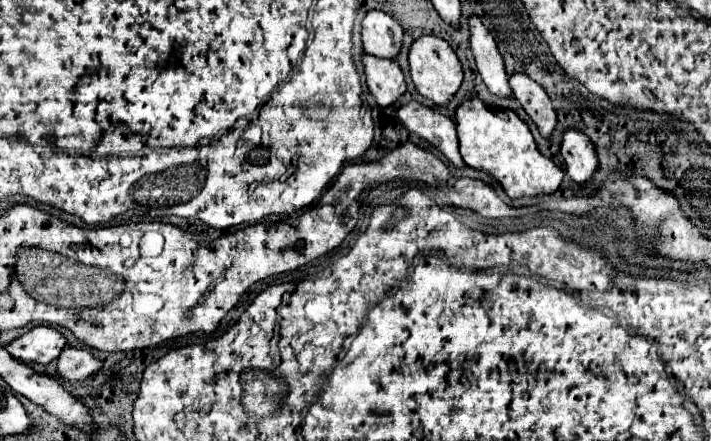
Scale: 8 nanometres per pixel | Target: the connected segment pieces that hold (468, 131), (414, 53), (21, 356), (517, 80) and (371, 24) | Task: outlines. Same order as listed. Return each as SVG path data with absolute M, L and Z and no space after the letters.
M474 97L458 107L456 123L460 155L466 165L492 175L510 199L550 195L560 187L564 171L538 151L528 125L514 111L496 111Z
M422 35L420 39L412 43L408 61L410 61L410 75L416 85L416 91L424 95L426 99L434 101L434 105L448 105L452 97L456 95L456 91L460 89L462 79L464 79L460 59L454 53L454 49L436 35Z
M34 327L16 341L8 343L6 351L22 363L48 365L50 361L60 357L64 347L66 339L54 327Z
M522 73L512 75L510 85L514 91L514 99L524 107L530 119L538 125L540 135L546 141L550 141L558 119L556 119L556 111L546 91L536 81L532 81L528 75L522 75Z
M368 11L362 21L362 41L368 55L396 59L402 49L402 37L402 25L382 11Z

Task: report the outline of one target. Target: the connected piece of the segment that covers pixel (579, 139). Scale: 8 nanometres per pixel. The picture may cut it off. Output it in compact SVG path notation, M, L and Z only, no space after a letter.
M568 129L564 133L560 151L566 161L566 173L574 183L584 185L592 179L594 171L598 169L598 157L592 141L586 135L582 135L578 129Z

